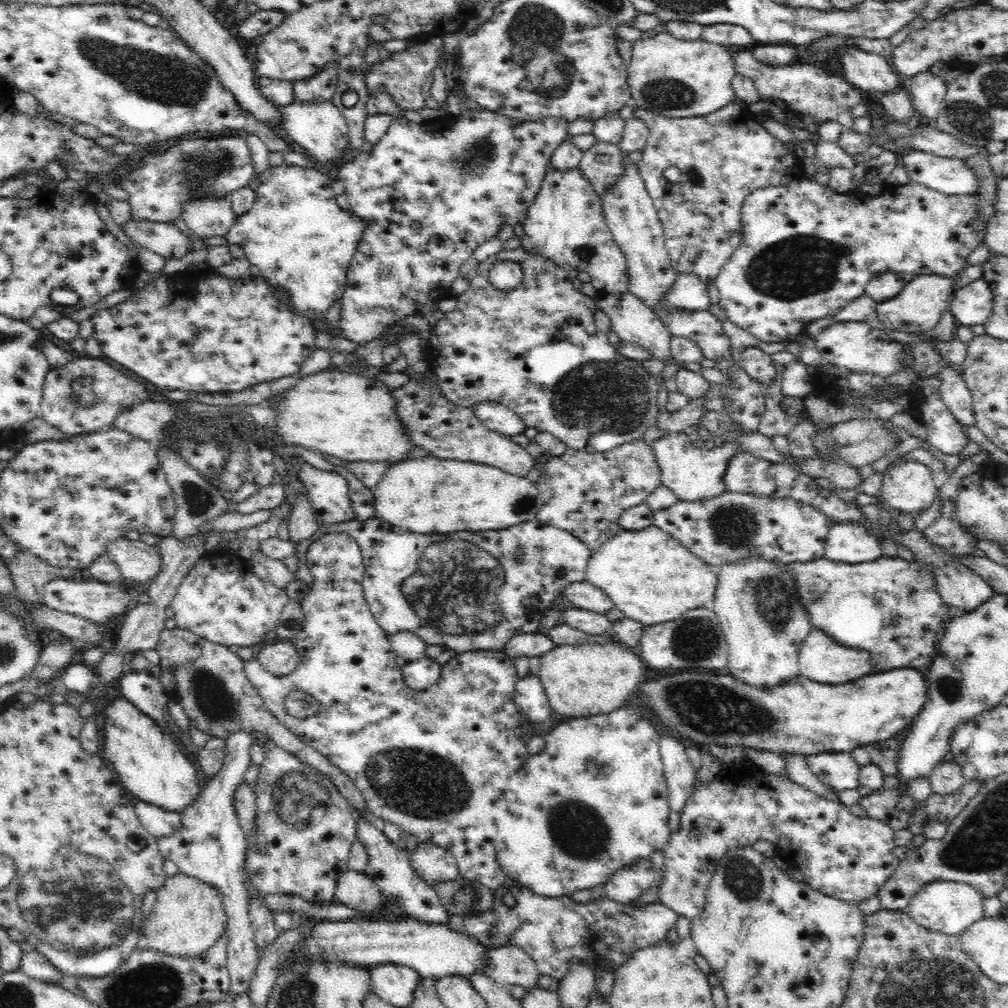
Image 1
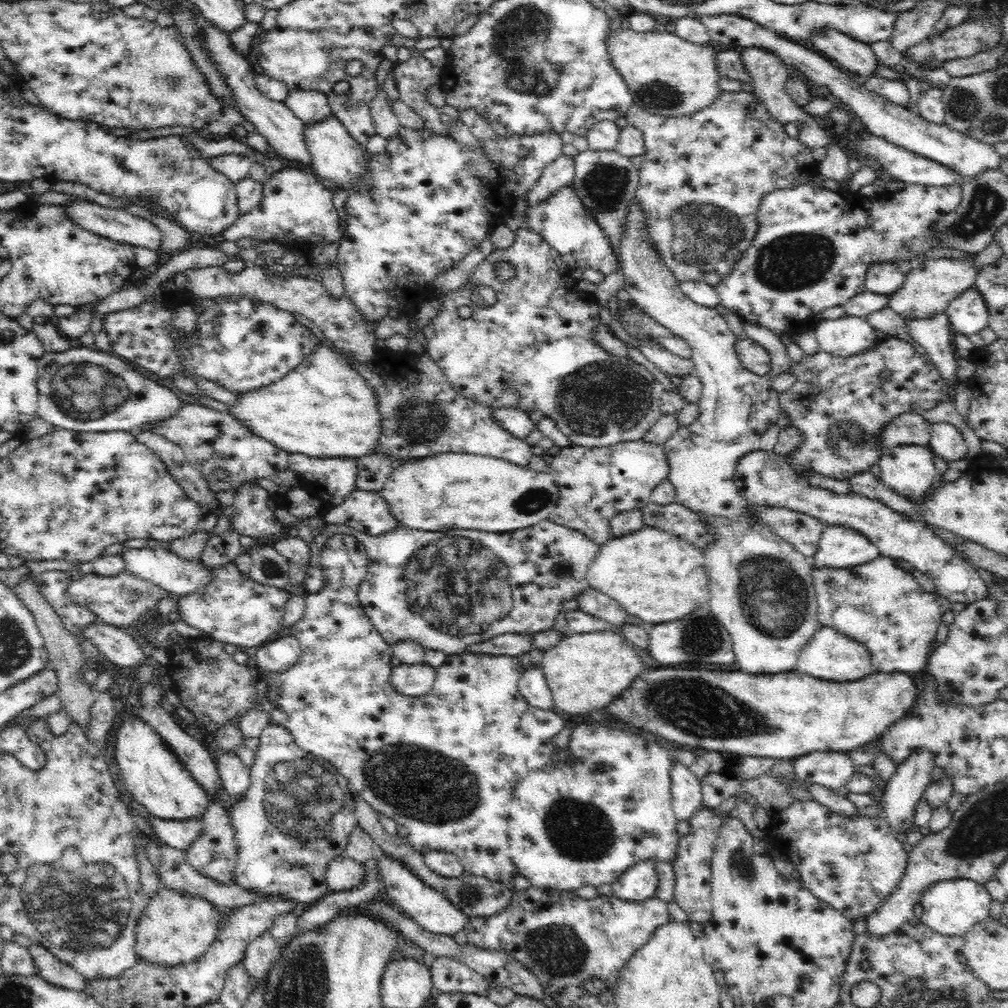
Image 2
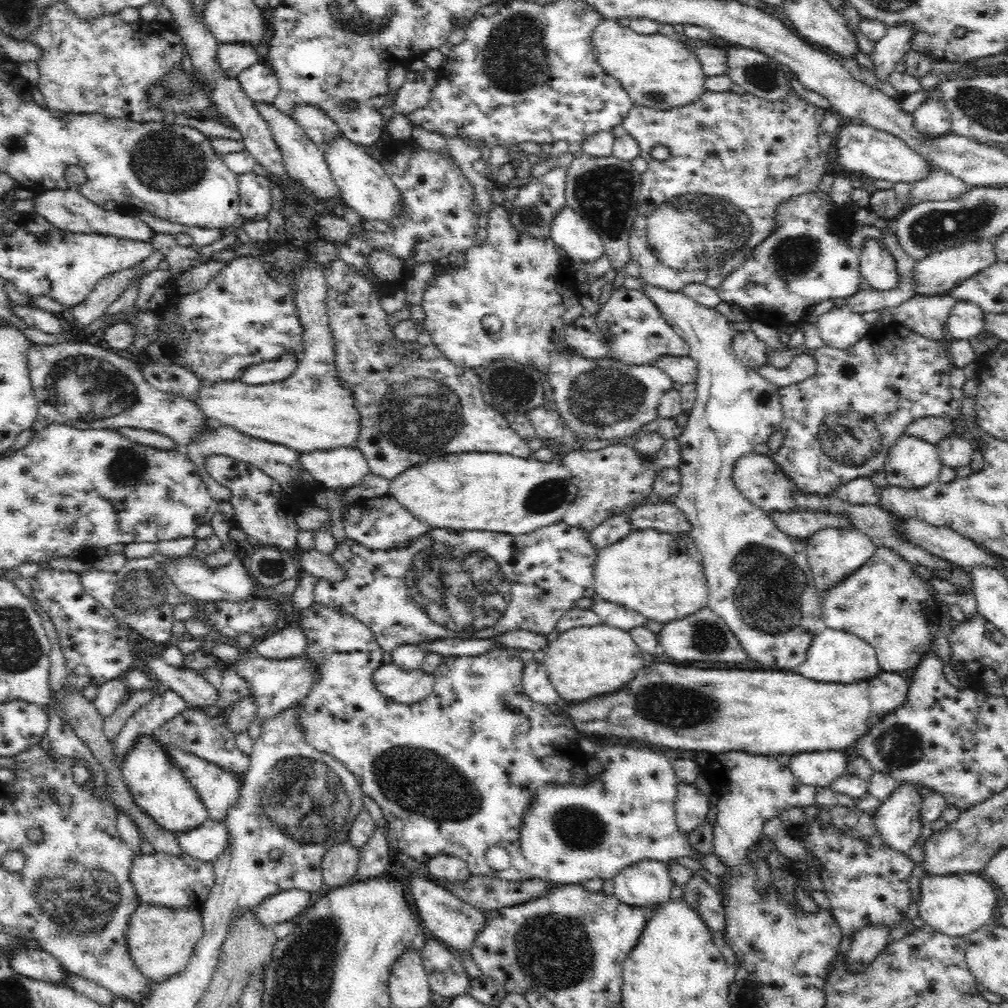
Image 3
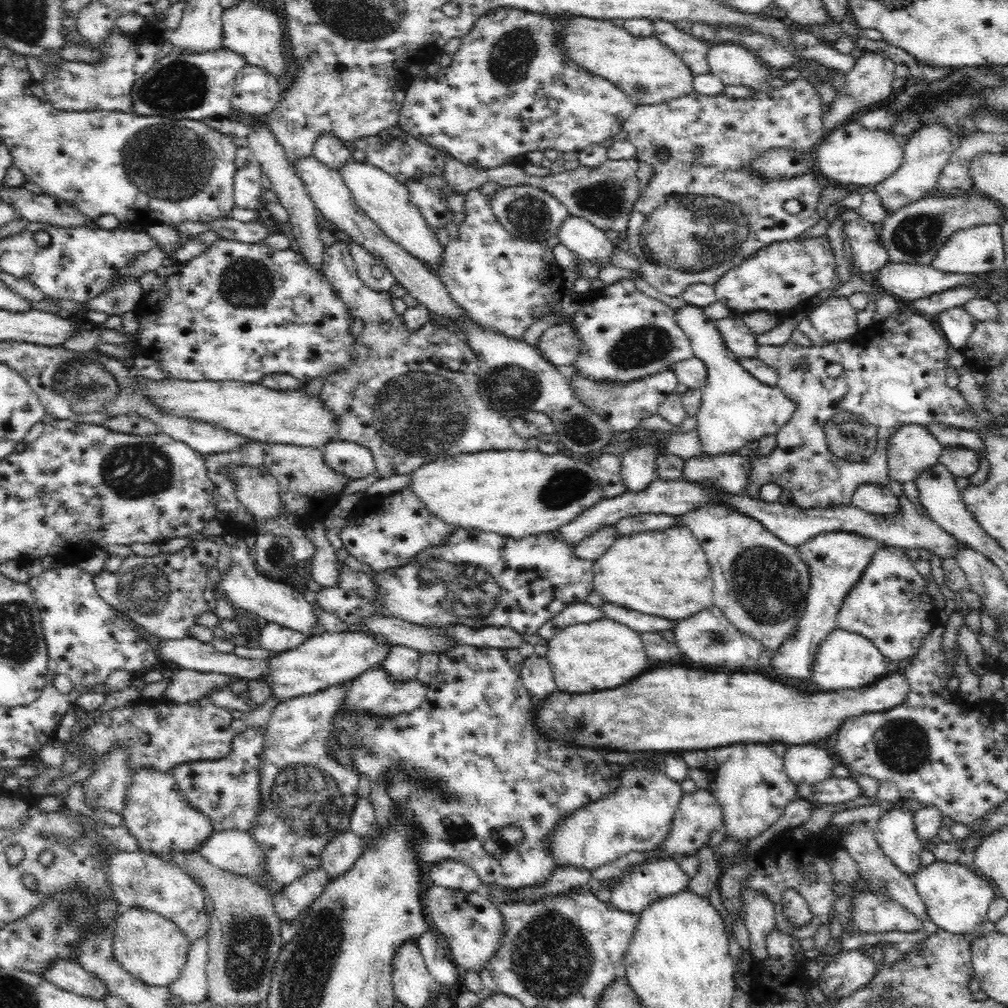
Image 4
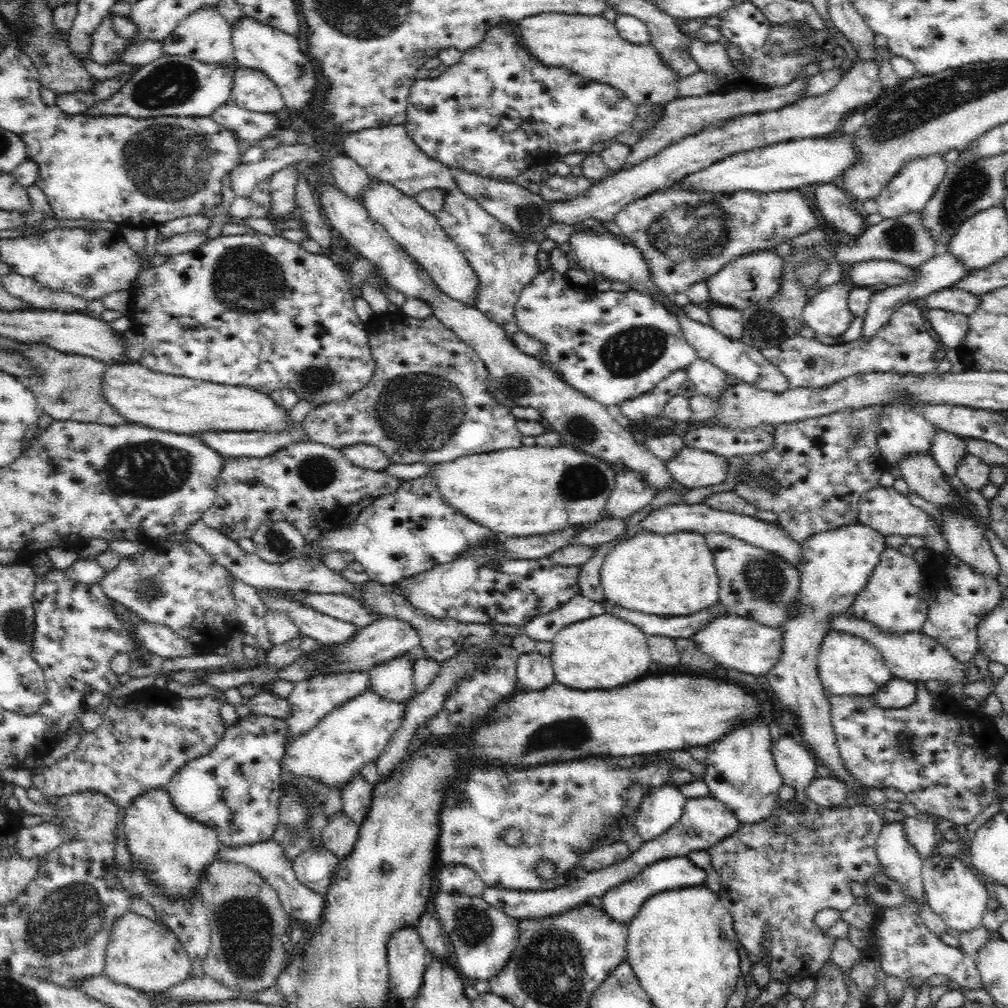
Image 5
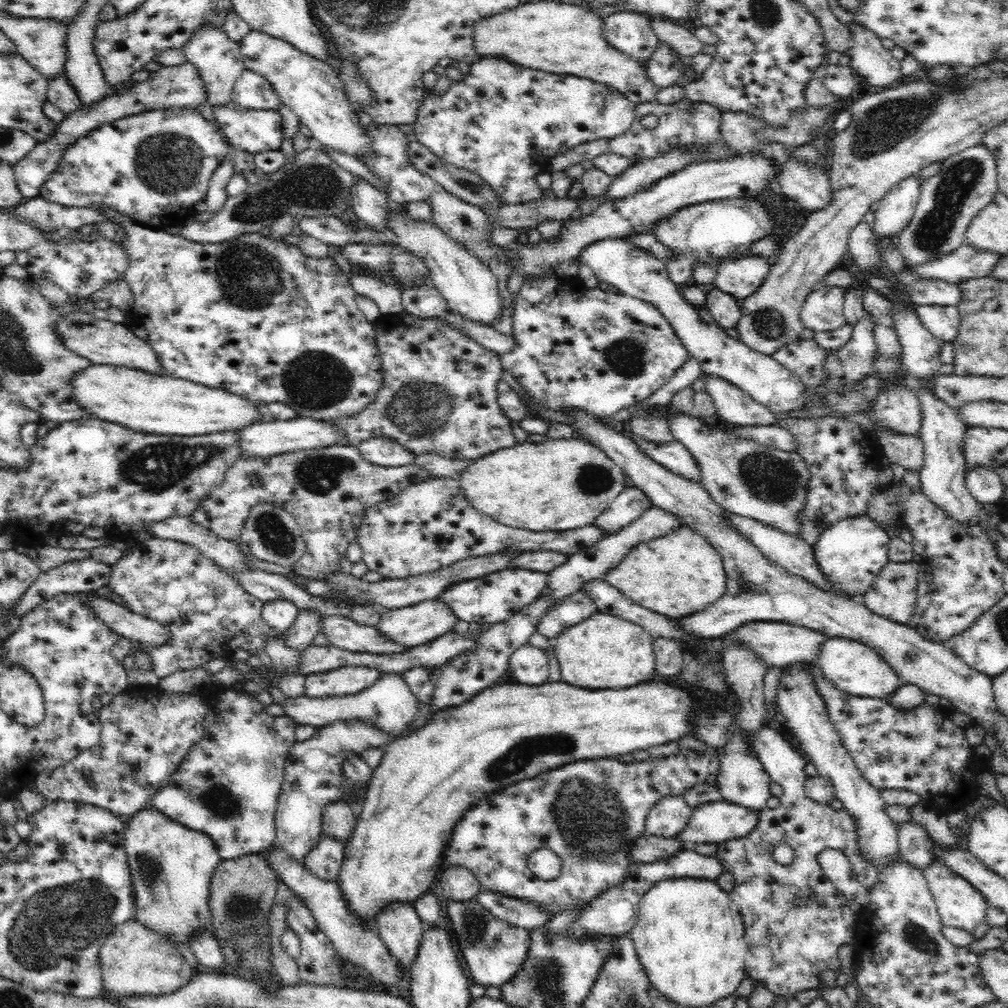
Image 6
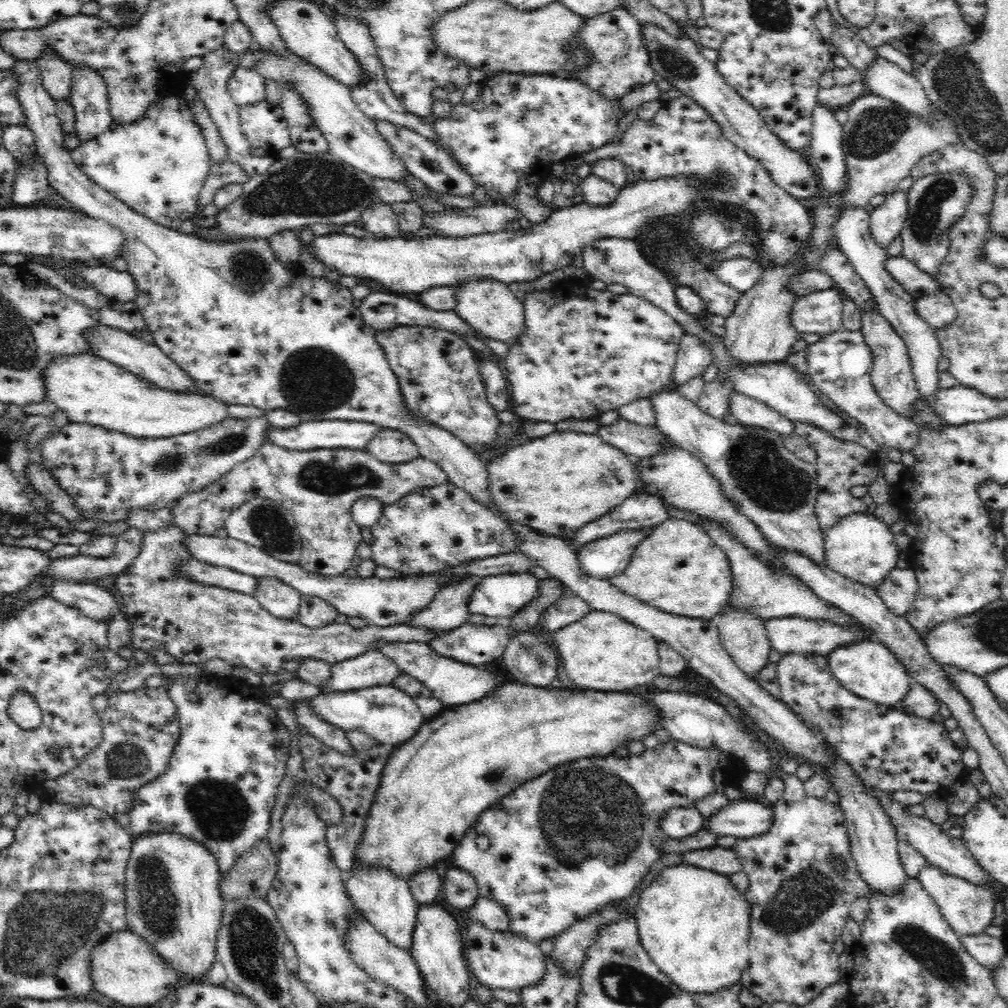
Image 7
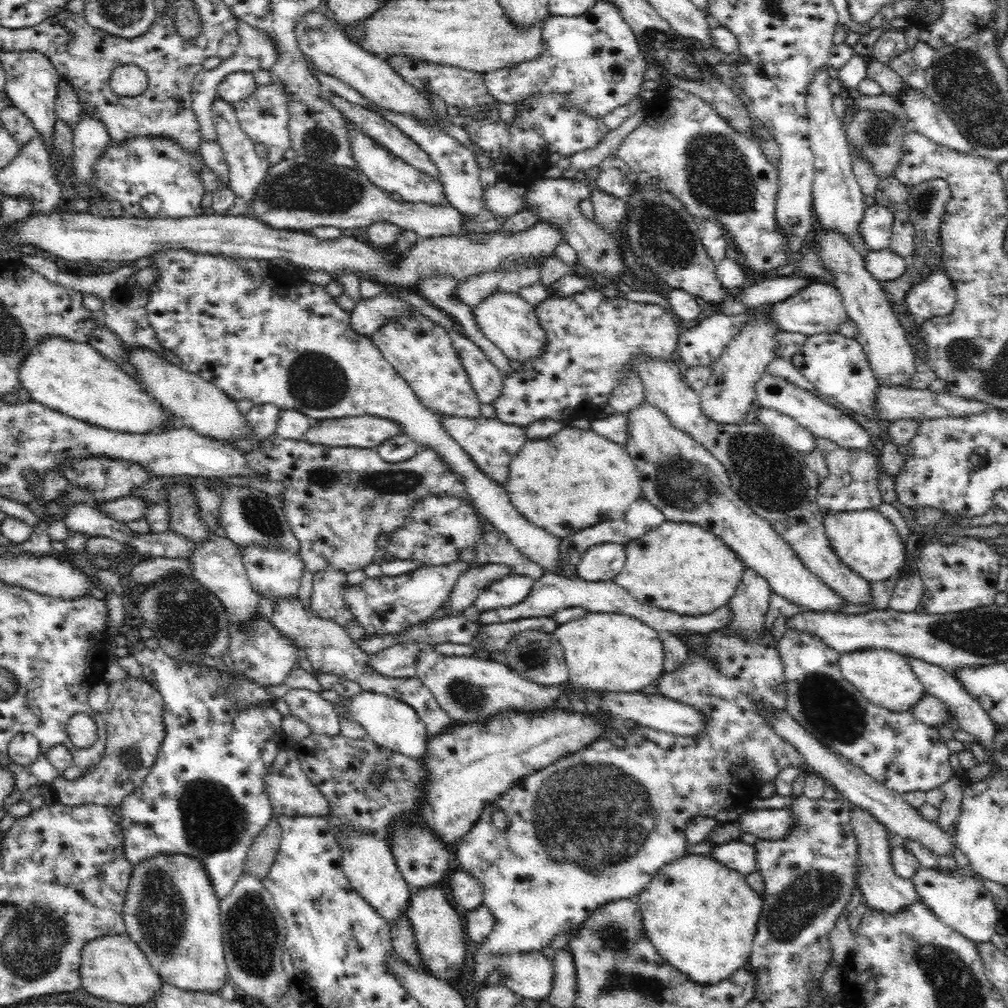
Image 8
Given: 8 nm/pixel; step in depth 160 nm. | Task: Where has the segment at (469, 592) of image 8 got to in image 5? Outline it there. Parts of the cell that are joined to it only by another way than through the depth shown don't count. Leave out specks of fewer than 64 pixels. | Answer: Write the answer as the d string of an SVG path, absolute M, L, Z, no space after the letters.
M380 617L370 626L357 629L352 632L352 636L348 640L344 640L342 644L322 644L318 650L310 652L310 661L314 663L314 670L310 670L310 676L306 679L314 677L327 677L328 675L339 675L353 672L369 672L376 665L392 660L398 655L410 653L419 649L420 641L416 629L412 628L410 623L390 617Z

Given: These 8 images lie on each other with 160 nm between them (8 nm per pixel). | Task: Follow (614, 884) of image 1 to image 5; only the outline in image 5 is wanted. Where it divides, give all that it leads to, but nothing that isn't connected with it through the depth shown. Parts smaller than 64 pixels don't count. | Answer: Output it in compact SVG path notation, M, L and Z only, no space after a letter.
M675 856L659 860L649 864L632 880L623 882L617 887L610 888L604 896L601 896L603 902L601 909L618 922L630 922L636 916L636 913L640 910L640 907L644 902L651 896L654 896L659 892L703 885L704 878L706 878L706 871L696 867L688 857Z

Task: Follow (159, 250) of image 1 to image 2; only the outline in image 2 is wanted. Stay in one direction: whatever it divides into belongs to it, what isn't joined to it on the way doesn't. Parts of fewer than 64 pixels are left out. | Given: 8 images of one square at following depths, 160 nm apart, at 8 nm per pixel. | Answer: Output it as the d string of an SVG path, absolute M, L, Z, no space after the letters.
M76 201L64 205L63 211L72 222L79 224L90 232L104 236L105 239L116 240L117 243L129 244L132 247L142 246L155 252L158 252L161 247L162 233L155 223L140 216L134 216L123 208L103 207L94 202Z

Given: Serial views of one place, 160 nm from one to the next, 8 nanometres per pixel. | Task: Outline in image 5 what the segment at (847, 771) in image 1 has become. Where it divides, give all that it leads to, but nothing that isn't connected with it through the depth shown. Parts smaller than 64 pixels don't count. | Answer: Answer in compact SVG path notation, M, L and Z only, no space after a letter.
M792 738L774 741L772 755L778 772L785 785L795 790L793 804L804 804L805 811L786 811L776 809L766 820L751 825L740 825L730 836L716 842L707 851L710 861L720 875L719 895L724 908L732 915L732 926L740 944L746 949L750 963L758 963L765 958L761 952L764 932L769 930L772 942L770 954L770 975L774 981L788 985L794 980L813 979L820 967L831 958L831 942L834 938L844 938L849 925L841 918L826 929L814 923L814 916L824 908L848 910L854 904L855 896L850 889L850 882L864 882L878 870L879 858L876 854L876 836L886 823L879 809L868 802L858 804L851 809L840 806L828 809L811 804L806 796L806 787L817 777L817 758L804 745L794 742Z

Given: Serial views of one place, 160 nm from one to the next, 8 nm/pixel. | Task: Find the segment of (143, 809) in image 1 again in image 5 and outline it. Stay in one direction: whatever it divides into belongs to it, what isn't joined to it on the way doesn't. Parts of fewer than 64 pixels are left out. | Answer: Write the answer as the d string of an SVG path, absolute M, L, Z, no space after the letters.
M258 841L244 846L220 846L215 858L226 863L246 865L276 891L280 905L290 916L313 926L320 924L320 908L324 908L324 895L308 891L308 888L298 883L292 871L292 863L286 859L282 847L276 841Z

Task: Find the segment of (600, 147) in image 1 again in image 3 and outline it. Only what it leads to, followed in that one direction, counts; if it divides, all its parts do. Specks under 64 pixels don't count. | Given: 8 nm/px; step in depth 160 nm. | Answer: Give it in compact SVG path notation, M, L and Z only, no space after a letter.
M582 152L574 156L565 184L567 205L583 216L583 219L599 233L605 246L605 256L611 268L620 273L630 261L629 238L636 208L641 195L640 174L631 162L620 160L613 154L594 158Z

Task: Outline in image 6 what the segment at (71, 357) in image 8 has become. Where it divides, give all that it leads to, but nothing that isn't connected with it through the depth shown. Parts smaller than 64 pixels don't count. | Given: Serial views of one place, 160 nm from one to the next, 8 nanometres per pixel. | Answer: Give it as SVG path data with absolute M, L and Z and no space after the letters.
M92 365L72 379L72 386L75 399L82 408L93 414L93 418L122 424L136 432L156 435L202 436L239 431L251 424L262 422L265 411L264 407L255 402L222 388L210 388L191 380L116 365Z

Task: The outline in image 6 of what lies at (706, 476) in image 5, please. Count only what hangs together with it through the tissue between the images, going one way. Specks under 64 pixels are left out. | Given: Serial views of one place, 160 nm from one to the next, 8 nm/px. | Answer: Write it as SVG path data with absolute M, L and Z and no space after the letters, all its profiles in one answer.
M626 431L626 433L635 440L638 448L652 457L652 460L655 460L657 464L670 470L677 476L696 484L701 484L702 471L700 471L700 466L694 460L692 453L688 452L688 449L681 442L674 441L670 444L656 444L637 437L630 431Z

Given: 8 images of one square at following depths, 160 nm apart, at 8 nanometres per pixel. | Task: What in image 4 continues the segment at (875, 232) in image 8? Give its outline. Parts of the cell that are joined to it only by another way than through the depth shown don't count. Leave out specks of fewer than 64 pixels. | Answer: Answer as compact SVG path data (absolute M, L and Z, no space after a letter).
M940 121L925 123L909 135L909 140L903 146L904 160L900 168L886 180L873 185L874 191L878 193L882 206L888 215L902 208L902 206L906 206L908 202L928 197L930 192L933 192L932 188L936 186L941 168L948 164L953 153L954 146L950 142L952 142L954 135Z

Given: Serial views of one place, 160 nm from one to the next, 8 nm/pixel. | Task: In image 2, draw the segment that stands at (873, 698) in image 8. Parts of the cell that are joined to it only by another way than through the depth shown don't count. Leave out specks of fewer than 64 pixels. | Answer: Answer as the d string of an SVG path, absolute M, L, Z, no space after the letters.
M820 627L804 645L797 660L796 670L799 673L816 677L820 680L829 680L833 683L846 683L860 680L872 674L871 656L862 643L846 637L840 631L830 627Z

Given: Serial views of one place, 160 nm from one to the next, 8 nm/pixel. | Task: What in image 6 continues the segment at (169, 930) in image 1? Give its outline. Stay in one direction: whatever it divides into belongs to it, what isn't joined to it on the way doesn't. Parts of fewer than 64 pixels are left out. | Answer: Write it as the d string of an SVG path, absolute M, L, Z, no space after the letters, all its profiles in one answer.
M134 917L112 928L112 934L100 950L99 960L103 991L116 997L168 995L183 988L193 978L194 969L178 952L177 945Z

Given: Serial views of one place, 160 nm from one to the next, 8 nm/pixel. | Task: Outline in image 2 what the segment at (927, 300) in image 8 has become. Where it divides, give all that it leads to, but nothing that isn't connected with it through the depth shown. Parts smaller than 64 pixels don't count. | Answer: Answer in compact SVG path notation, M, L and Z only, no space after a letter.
M974 285L952 300L945 313L954 333L970 336L989 324L986 301Z

